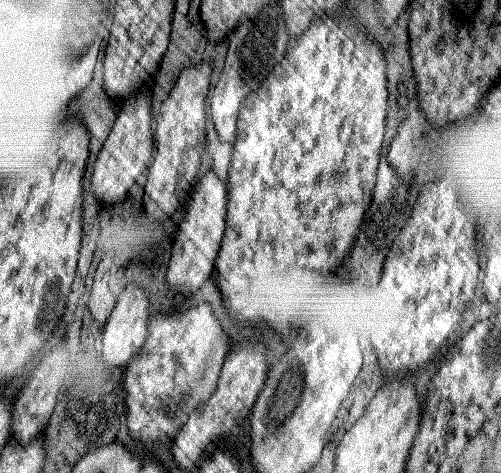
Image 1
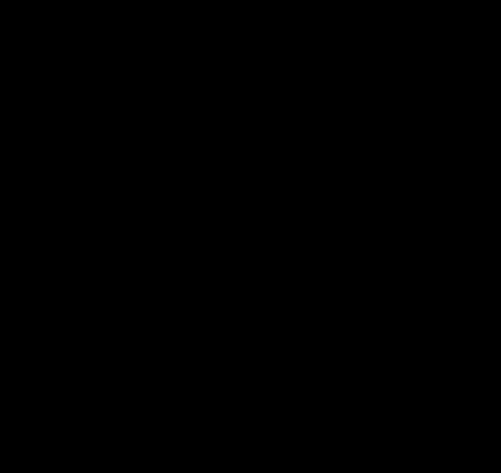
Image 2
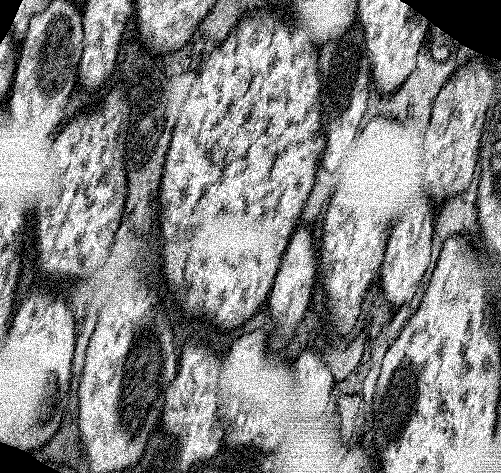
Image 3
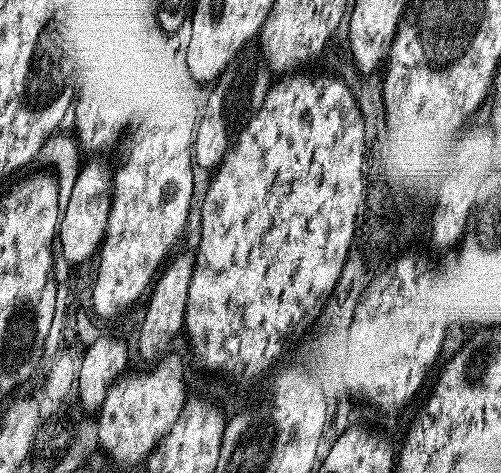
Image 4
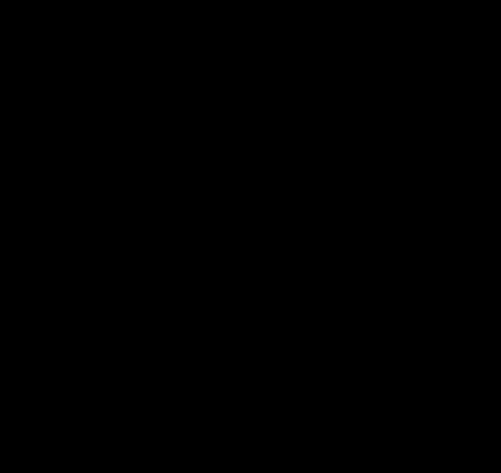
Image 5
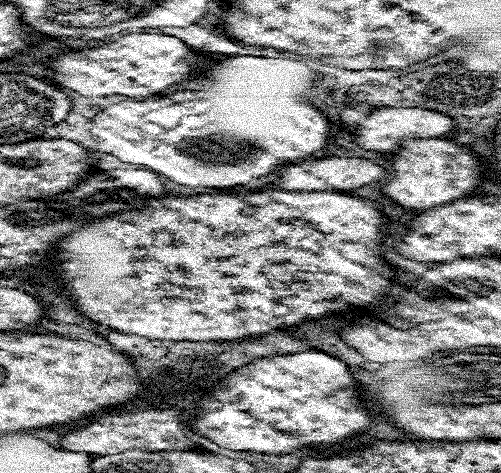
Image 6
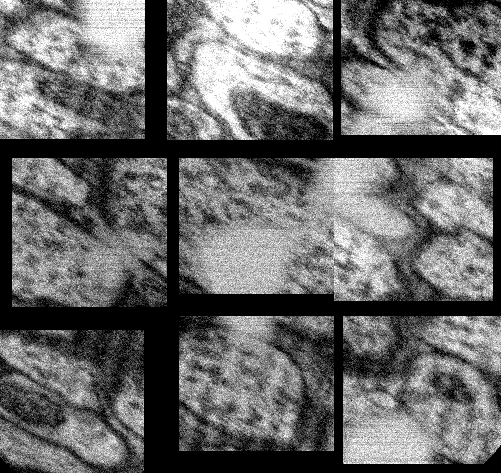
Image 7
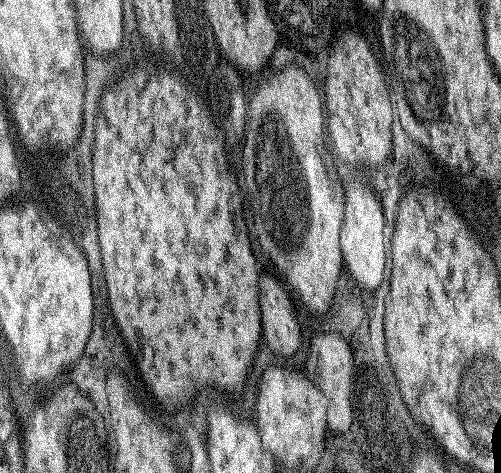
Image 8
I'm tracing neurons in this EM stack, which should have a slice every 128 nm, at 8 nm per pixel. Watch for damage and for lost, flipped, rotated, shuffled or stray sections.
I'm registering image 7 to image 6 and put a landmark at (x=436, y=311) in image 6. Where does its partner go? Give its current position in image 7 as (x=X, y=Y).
(x=405, y=388)

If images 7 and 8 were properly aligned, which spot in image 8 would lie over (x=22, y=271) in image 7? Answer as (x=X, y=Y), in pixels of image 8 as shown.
(x=11, y=42)

